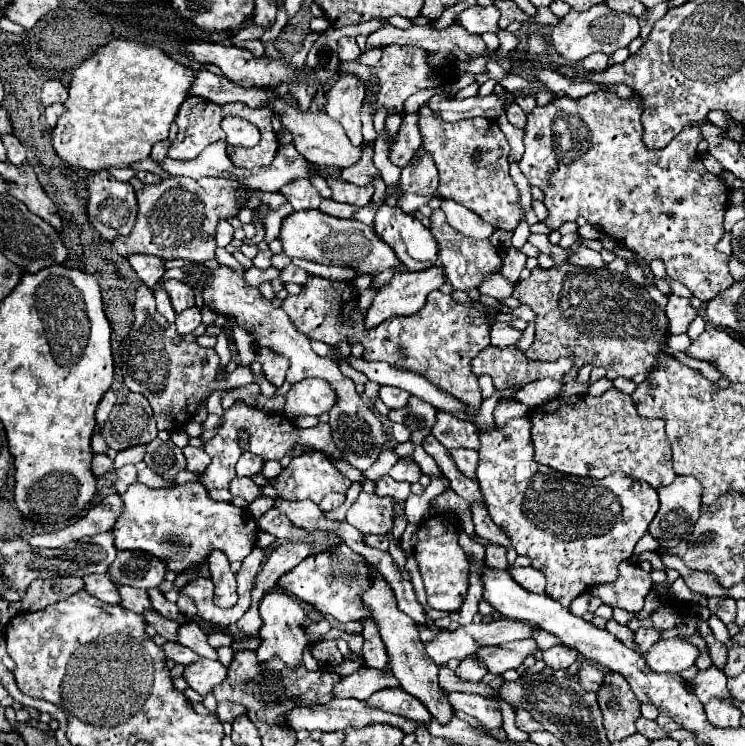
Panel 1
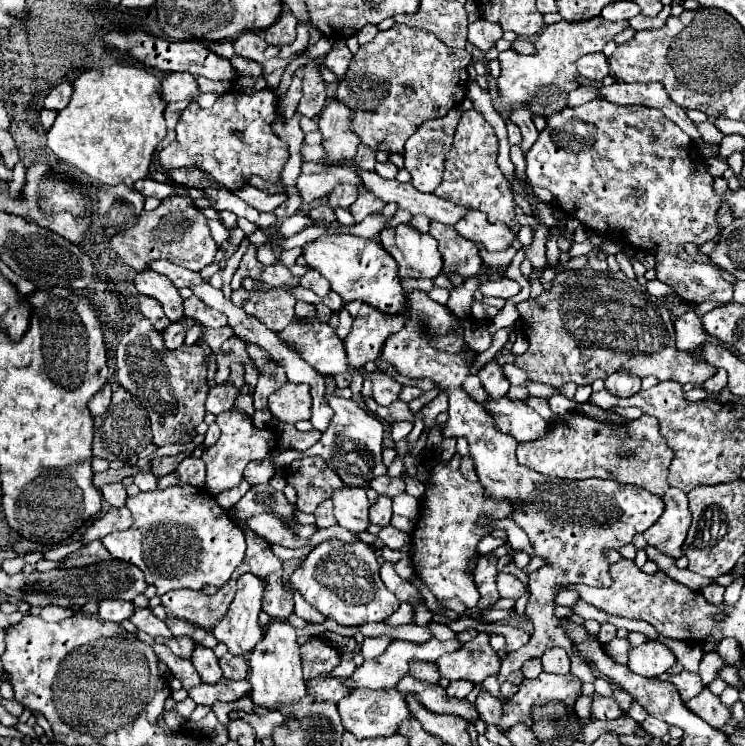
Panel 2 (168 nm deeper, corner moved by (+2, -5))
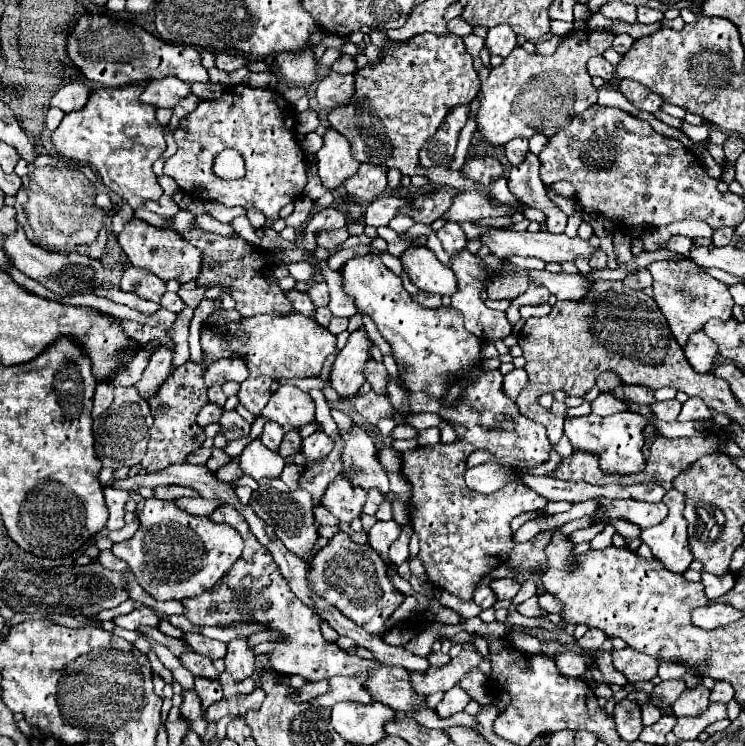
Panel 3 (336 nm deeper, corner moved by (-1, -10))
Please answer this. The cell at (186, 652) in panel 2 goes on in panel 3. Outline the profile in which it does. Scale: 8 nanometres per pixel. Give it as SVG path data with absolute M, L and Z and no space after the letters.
M191 651L191 653L181 655L181 657L179 657L179 661L181 661L181 665L183 665L185 669L189 669L195 677L219 679L219 673L215 671L215 667L213 667L211 659L209 659L209 657L205 657L205 655L199 655L199 653Z

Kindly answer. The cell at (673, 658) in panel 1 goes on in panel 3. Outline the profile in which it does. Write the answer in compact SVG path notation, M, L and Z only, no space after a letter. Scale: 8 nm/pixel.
M625 647L621 651L613 651L611 655L613 655L613 667L621 671L631 683L651 681L653 677L657 677L659 661L651 659L641 651L633 651L631 647Z

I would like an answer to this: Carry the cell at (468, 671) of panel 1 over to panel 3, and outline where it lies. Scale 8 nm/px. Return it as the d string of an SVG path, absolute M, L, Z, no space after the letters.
M453 687L453 689L449 689L445 693L445 697L441 699L441 703L435 707L435 711L437 711L437 715L441 719L445 719L445 717L451 717L451 715L463 711L469 701L471 701L471 697L461 687Z

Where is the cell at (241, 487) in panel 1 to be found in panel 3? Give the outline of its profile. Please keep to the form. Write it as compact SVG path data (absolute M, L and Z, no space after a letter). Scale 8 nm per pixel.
M259 487L253 491L251 495L251 507L253 511L267 523L275 529L277 537L285 543L285 547L289 551L293 551L295 555L299 555L301 559L305 559L307 565L311 565L311 559L313 555L317 553L315 551L315 543L319 539L319 533L317 533L317 527L313 523L313 499L307 491L303 489L297 489L297 491L279 491L279 489L271 489L271 487Z

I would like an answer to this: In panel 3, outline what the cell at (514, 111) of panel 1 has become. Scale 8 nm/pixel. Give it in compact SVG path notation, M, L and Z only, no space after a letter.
M517 137L517 139L513 139L513 141L509 141L505 145L505 157L507 157L507 161L511 165L521 165L527 151L529 151L529 145L527 145L527 141L523 137Z

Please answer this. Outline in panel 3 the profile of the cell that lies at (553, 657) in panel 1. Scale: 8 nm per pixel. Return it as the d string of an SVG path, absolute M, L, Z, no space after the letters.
M565 651L561 655L555 657L555 663L559 667L559 671L563 675L573 675L573 677L583 677L587 671L587 663L585 663L585 655L583 653L575 653L575 651Z

